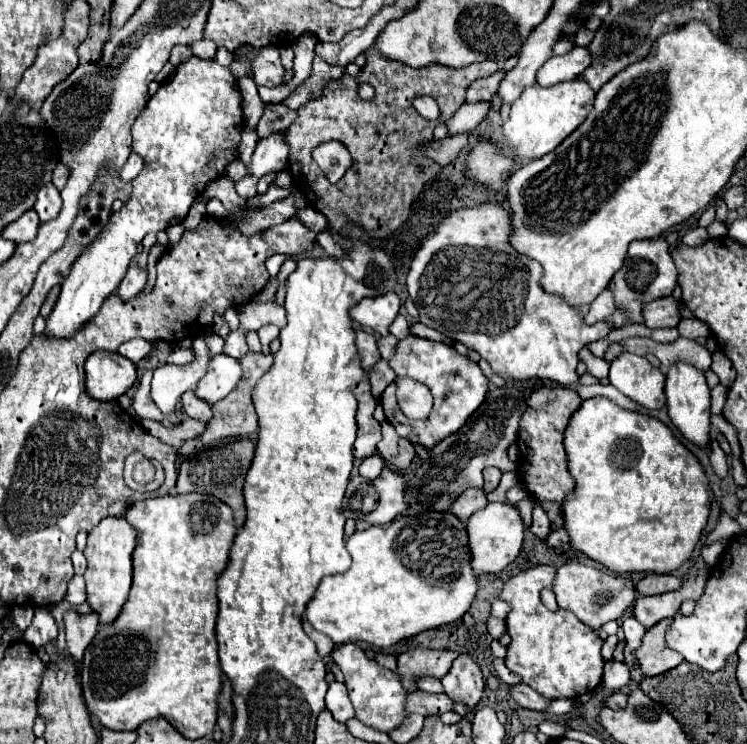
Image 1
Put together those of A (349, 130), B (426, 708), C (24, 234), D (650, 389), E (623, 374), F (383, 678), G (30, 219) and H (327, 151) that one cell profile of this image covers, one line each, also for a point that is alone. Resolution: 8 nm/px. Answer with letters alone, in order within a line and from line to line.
A
B
C G
D E
F
H

